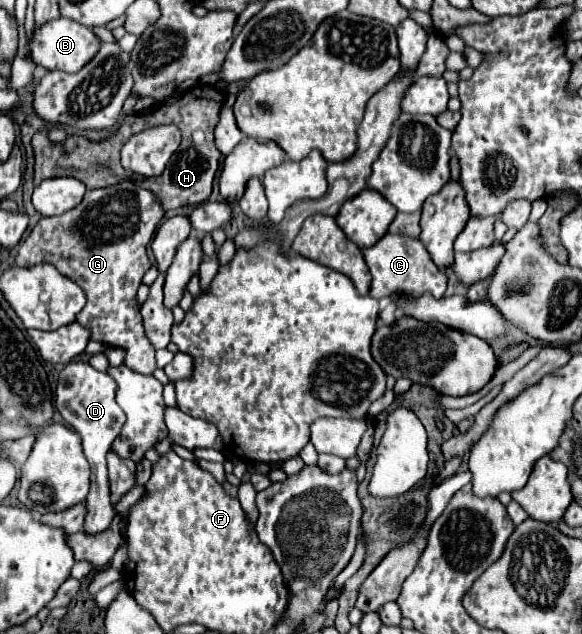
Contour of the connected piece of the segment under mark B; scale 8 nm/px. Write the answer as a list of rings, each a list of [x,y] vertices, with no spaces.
[[[64,17],[56,21],[44,23],[38,31],[34,31],[32,39],[32,59],[36,65],[42,65],[48,71],[64,71],[64,73],[78,73],[84,65],[88,65],[96,53],[100,51],[102,41],[96,37],[96,33],[76,21],[68,21]]]

